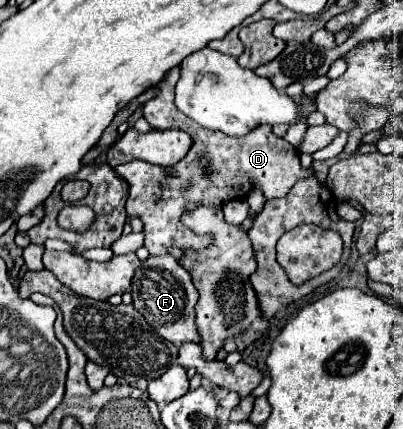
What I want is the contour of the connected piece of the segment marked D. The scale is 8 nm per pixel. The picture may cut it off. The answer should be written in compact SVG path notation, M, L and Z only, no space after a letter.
M174 67L166 79L160 83L160 93L152 101L144 105L144 119L152 125L152 129L180 129L190 133L192 147L186 157L172 167L150 165L142 159L132 159L114 167L114 171L124 177L130 185L130 195L126 201L128 217L138 217L144 223L144 247L150 255L162 257L170 253L170 247L178 249L206 249L212 245L212 235L196 235L182 231L182 223L178 219L180 213L186 211L186 205L196 201L204 205L222 205L236 197L250 193L252 189L262 189L266 199L286 197L288 191L300 179L314 177L314 167L302 167L298 151L286 141L272 135L272 129L260 127L248 137L224 137L220 131L204 129L196 125L192 119L184 117L174 105L174 87L180 77L180 67Z

